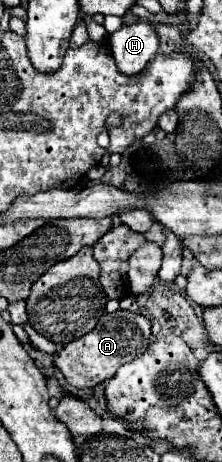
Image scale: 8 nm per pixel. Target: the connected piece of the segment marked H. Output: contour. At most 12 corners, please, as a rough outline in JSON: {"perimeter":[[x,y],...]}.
{"perimeter":[[145,19],[109,37],[117,69],[139,75],[155,53],[157,33]]}

